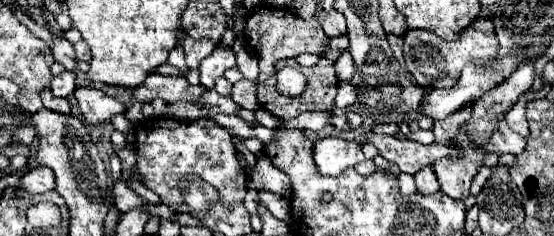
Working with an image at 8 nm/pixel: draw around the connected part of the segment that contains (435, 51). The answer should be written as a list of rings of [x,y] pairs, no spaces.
[[[476,18],[466,30],[458,34],[454,42],[444,42],[442,38],[426,30],[408,30],[404,34],[404,58],[408,72],[420,86],[428,88],[452,88],[458,82],[464,64],[486,64],[494,56],[498,56],[498,38],[494,32],[494,24],[488,18]]]

